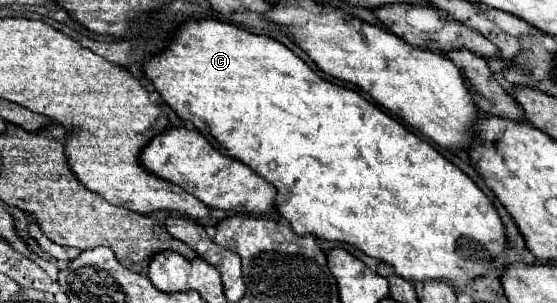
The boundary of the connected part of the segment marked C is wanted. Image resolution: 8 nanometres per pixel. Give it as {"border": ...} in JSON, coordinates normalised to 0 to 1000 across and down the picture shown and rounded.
{"border":[[[382,59],[336,66],[321,86],[321,99],[314,99],[307,139],[296,145],[296,158],[285,178],[278,178],[257,205],[257,251],[278,284],[278,297],[289,310],[293,337],[300,350],[307,350],[325,396],[343,403],[368,455],[390,462],[397,508],[433,528],[454,568],[461,568],[469,587],[476,587],[479,601],[487,601],[497,620],[494,686],[522,739],[526,766],[537,779],[562,772],[580,792],[634,805],[645,825],[652,825],[659,845],[670,845],[691,871],[702,871],[713,891],[713,904],[734,931],[792,924],[810,944],[817,944],[817,937],[835,944],[849,917],[867,911],[878,891],[878,878],[874,878],[878,858],[896,851],[899,838],[910,838],[910,799],[907,799],[899,719],[896,719],[889,680],[878,667],[878,653],[853,614],[853,601],[838,574],[831,574],[817,541],[810,541],[803,521],[795,521],[763,462],[756,462],[752,449],[734,436],[724,409],[706,396],[698,376],[680,363],[673,343],[659,337],[648,310],[580,264],[540,191],[533,191],[515,152],[508,152],[504,139],[497,139],[483,119],[458,119],[451,106],[440,106],[440,99],[418,86],[418,79],[393,73]]]}

